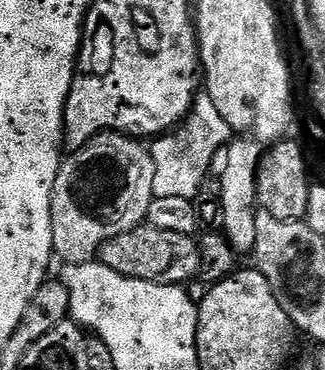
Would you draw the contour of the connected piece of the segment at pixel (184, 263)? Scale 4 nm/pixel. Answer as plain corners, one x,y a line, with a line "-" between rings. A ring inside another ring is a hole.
146,222
140,228
132,228
127,230
127,234
119,234
108,240
101,247
99,260
115,270
115,274
123,274
127,278
185,286
199,273
201,245
192,236
175,234
172,230
159,230

